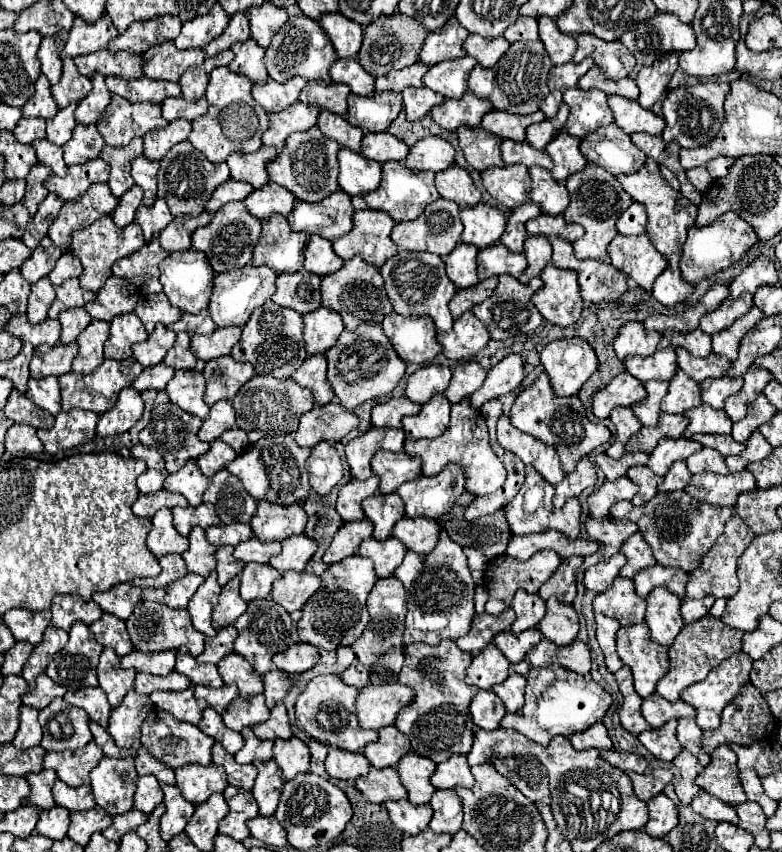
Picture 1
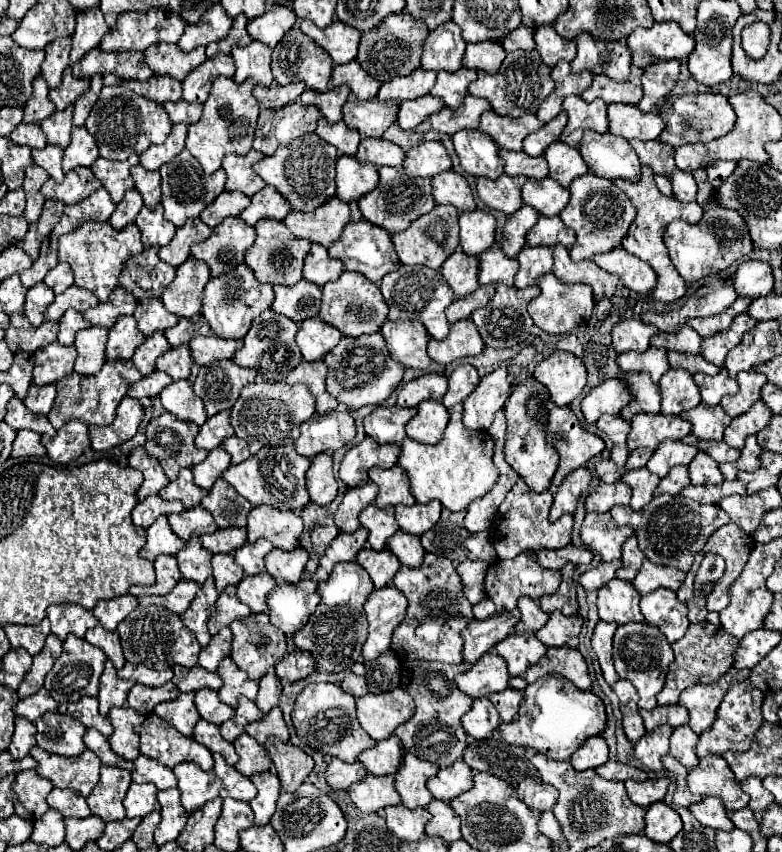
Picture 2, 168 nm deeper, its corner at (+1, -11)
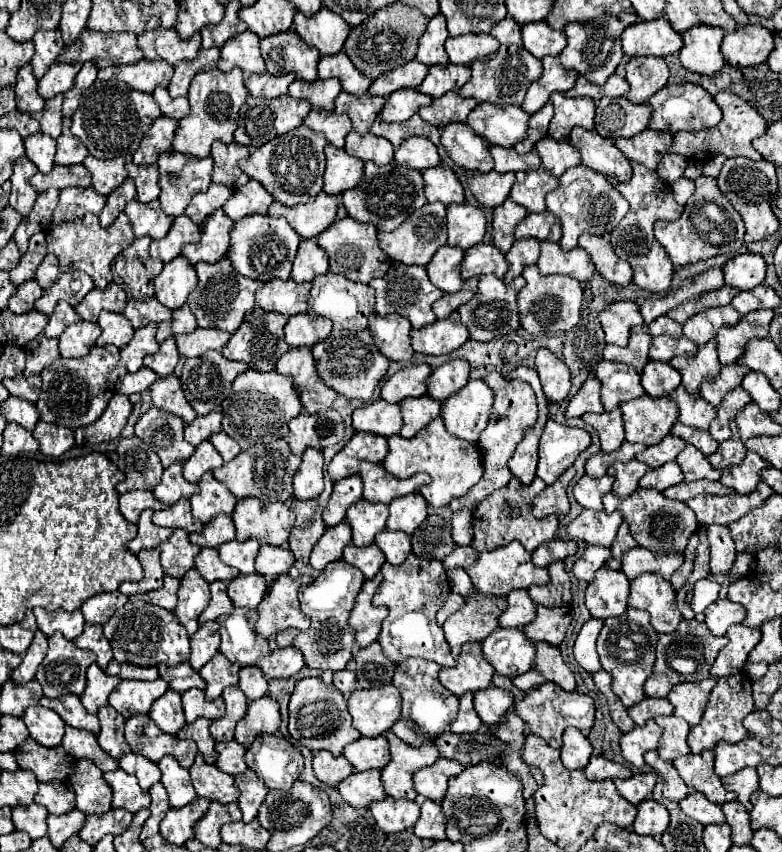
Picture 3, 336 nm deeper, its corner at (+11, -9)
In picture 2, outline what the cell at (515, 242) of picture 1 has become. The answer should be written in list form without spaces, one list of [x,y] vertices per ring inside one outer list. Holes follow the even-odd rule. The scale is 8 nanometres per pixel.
[[[522,205],[514,215],[508,217],[502,233],[502,251],[508,257],[516,257],[520,249],[526,245],[526,233],[534,227],[538,221],[538,211],[534,211],[528,205]]]

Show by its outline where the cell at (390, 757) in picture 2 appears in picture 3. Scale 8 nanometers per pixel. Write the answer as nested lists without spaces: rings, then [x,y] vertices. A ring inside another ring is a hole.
[[[384,735],[372,737],[372,739],[358,739],[356,743],[350,743],[344,749],[344,757],[354,765],[356,771],[368,771],[368,769],[382,769],[390,761],[388,741]]]

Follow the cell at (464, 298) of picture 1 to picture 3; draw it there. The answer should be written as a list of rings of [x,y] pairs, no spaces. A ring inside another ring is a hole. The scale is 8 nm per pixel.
[[[462,289],[462,291],[452,293],[452,295],[448,293],[448,295],[440,297],[440,299],[434,303],[434,313],[436,313],[438,319],[446,319],[452,311],[456,311],[460,305],[468,303],[472,297],[474,297],[474,291],[470,291],[470,289]]]

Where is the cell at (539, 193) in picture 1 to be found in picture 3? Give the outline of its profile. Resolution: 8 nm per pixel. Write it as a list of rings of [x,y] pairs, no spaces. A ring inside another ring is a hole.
[[[544,167],[534,171],[516,173],[516,181],[510,191],[510,199],[528,209],[528,213],[542,213],[546,209],[544,197],[558,187],[558,179]]]

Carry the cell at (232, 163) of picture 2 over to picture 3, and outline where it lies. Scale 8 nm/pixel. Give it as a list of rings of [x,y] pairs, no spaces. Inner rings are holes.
[[[216,141],[212,145],[212,159],[214,159],[214,171],[212,171],[212,183],[220,183],[230,187],[232,191],[238,191],[242,185],[250,181],[250,177],[238,167],[240,159],[246,159],[250,151],[238,143],[224,145]]]

